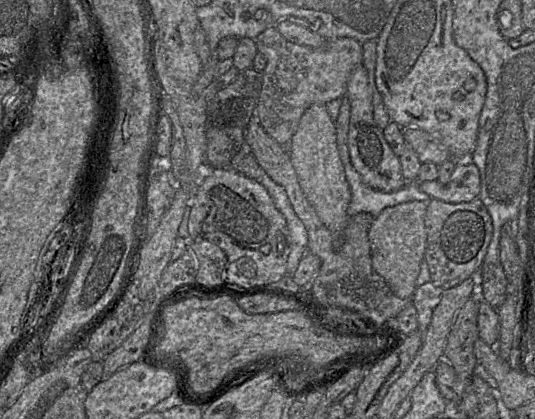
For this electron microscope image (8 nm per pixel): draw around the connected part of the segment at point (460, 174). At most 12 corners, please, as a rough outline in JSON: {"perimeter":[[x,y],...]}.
{"perimeter":[[455,160],[447,183],[419,182],[431,199],[449,204],[473,201],[480,193],[479,170]]}

